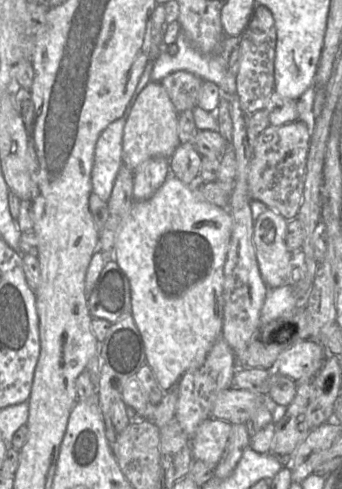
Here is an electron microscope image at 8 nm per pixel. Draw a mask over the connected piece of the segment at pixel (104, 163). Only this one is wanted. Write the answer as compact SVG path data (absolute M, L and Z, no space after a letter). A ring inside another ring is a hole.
M149 60L124 114L119 119L110 123L97 140L91 182L93 192L105 202L108 202L111 196L115 180L122 166L122 140L125 123L136 98L145 86L152 82L152 70L153 61Z

